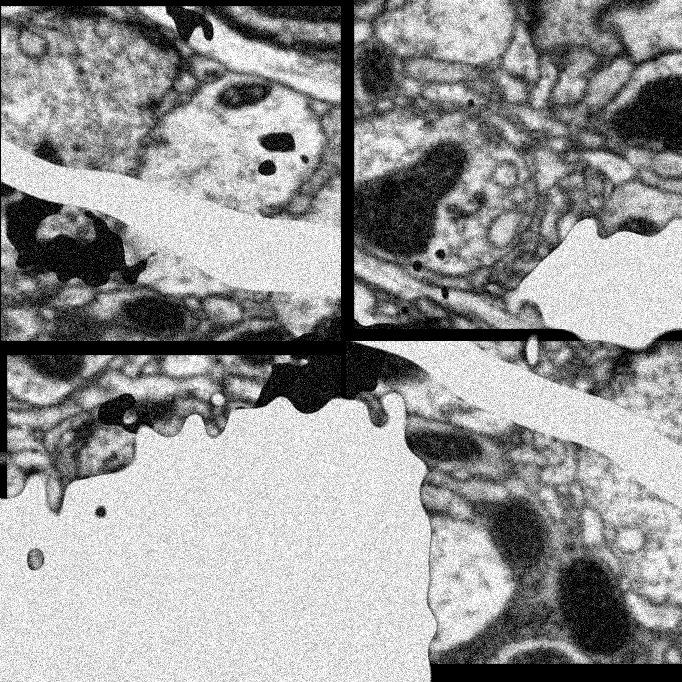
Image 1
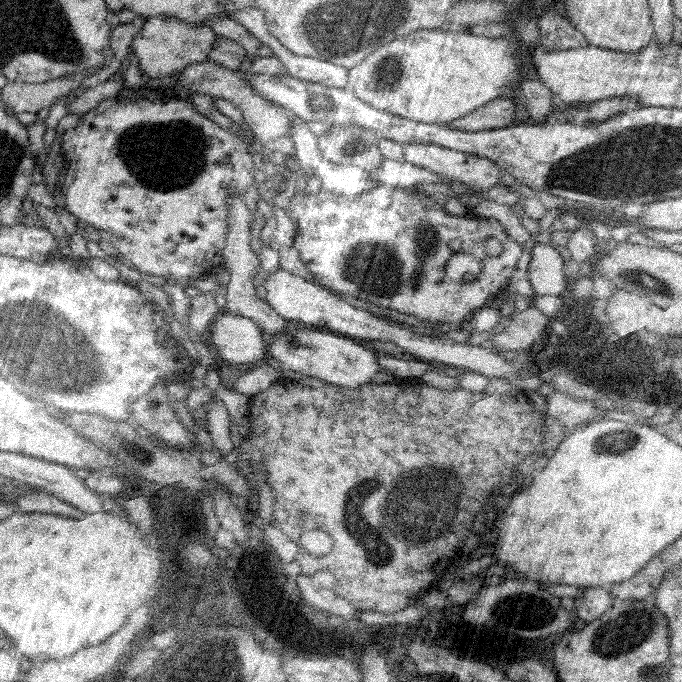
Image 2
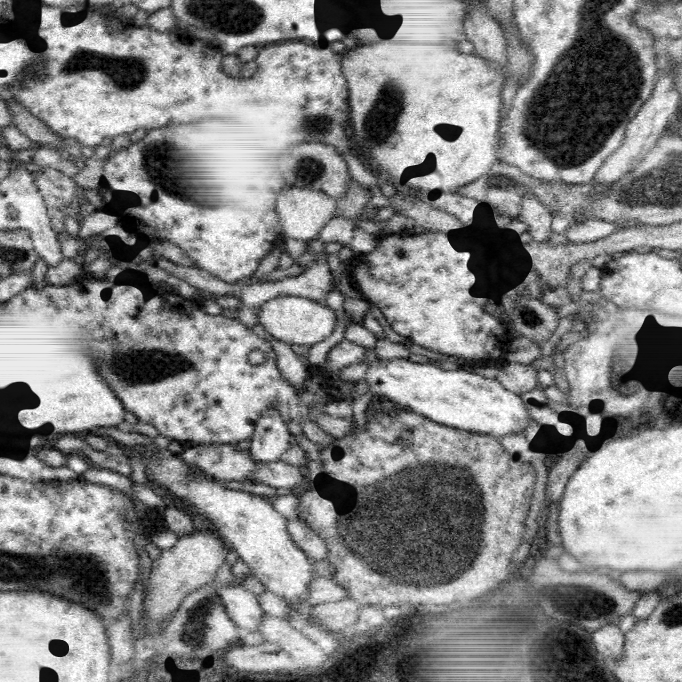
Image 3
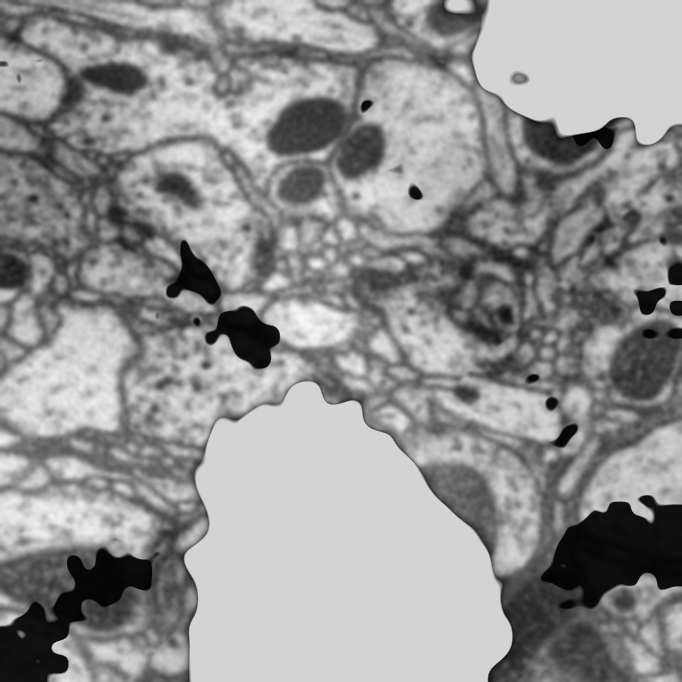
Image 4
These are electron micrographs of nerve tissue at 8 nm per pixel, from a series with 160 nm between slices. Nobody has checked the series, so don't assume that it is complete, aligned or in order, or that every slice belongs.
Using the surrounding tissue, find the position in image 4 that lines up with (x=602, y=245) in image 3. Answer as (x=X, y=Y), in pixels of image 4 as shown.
(x=611, y=237)

